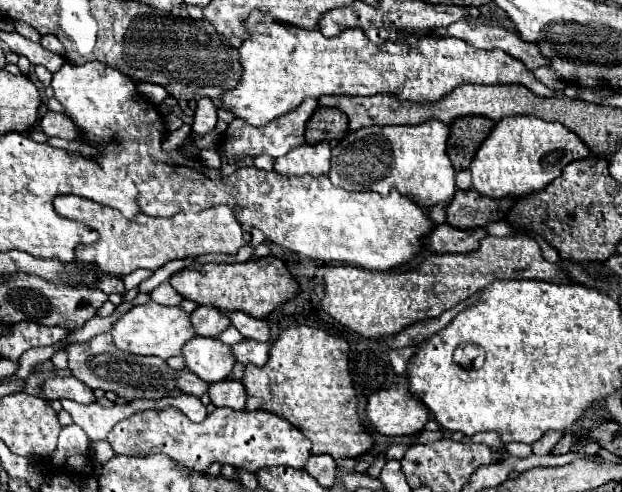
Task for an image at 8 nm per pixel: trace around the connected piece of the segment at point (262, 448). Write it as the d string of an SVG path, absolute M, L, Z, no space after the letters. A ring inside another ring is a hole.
M173 407L135 413L133 417L123 419L117 425L117 433L107 435L107 441L117 455L147 457L163 453L183 471L191 473L207 473L211 463L231 465L249 473L275 465L305 469L307 459L311 457L311 441L287 419L269 411L233 411L227 407L215 409L201 423L189 421Z

